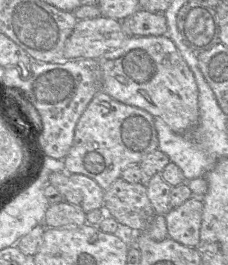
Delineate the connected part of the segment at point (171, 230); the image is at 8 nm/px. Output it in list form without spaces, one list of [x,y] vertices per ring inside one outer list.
[[[191,197],[166,215],[168,237],[174,241],[196,248],[200,242],[204,204],[201,198]]]

